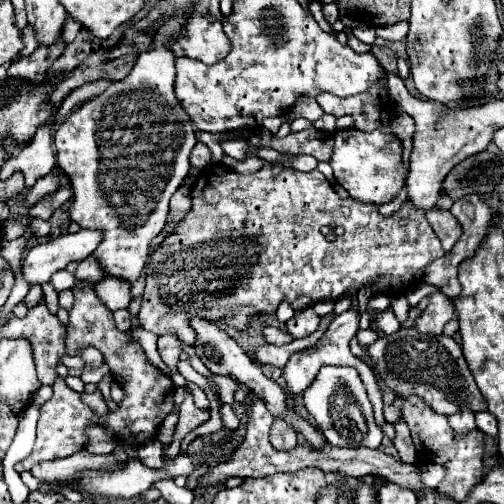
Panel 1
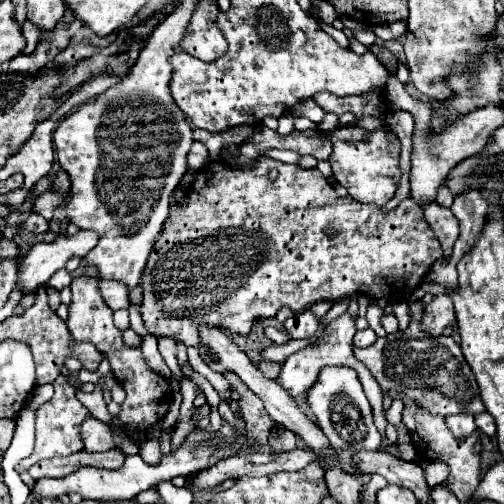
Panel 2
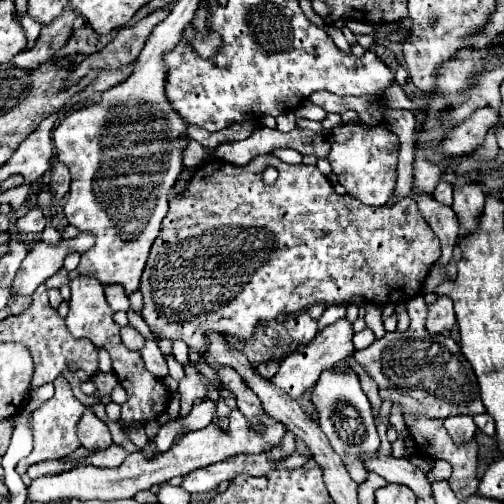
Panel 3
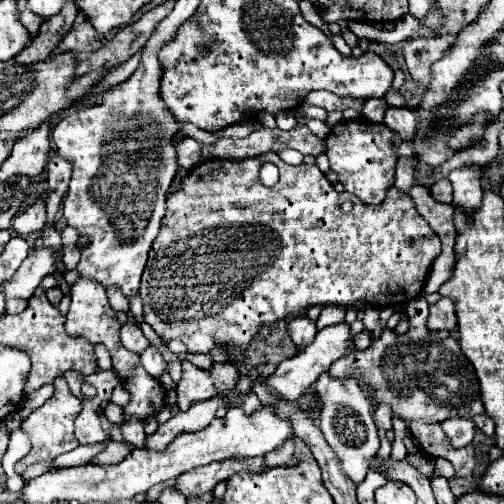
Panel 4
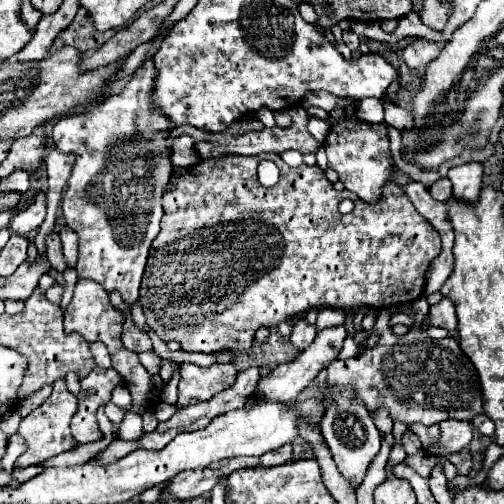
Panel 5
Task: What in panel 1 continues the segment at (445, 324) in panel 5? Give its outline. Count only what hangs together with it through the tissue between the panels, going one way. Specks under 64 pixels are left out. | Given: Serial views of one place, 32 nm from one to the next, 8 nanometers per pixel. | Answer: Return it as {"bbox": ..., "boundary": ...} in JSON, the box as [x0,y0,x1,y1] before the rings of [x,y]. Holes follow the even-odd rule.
{"bbox":[416,292,454,334],"boundary":[[[442,292],[430,294],[430,302],[426,310],[416,320],[416,330],[420,334],[442,334],[442,328],[448,320],[454,318],[454,304],[448,304],[448,298],[442,296]]]}

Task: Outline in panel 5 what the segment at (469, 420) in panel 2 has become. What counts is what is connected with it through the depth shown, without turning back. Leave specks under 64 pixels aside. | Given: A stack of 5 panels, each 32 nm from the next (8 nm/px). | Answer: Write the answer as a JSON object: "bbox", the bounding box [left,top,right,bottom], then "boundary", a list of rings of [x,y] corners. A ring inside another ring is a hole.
{"bbox":[440,420,472,460],"boundary":[[[444,420],[440,422],[440,460],[448,456],[448,452],[458,452],[468,446],[472,440],[472,424],[468,420]]]}

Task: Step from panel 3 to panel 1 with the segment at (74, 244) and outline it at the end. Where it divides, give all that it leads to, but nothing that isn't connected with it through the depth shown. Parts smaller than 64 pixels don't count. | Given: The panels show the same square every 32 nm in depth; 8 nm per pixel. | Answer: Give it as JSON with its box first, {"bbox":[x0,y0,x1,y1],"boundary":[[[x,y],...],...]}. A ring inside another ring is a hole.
{"bbox":[22,230,102,286],"boundary":[[[80,230],[76,234],[66,234],[30,248],[22,264],[24,278],[30,282],[30,286],[48,282],[54,272],[64,270],[70,262],[88,258],[98,248],[102,238],[102,230]]]}

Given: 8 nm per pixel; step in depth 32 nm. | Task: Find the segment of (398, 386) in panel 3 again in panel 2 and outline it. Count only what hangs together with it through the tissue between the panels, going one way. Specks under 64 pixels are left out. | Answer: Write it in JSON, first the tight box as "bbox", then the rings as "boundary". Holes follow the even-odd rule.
{"bbox":[354,302,486,416],"boundary":[[[420,302],[410,304],[410,314],[412,314],[412,322],[406,330],[398,330],[394,334],[378,338],[368,348],[354,348],[354,356],[370,368],[370,372],[376,376],[382,392],[390,392],[392,398],[400,398],[402,402],[416,402],[422,408],[430,410],[430,414],[434,414],[434,416],[448,416],[448,414],[458,414],[458,412],[468,412],[468,414],[484,412],[486,406],[480,398],[478,384],[476,384],[476,378],[474,378],[468,362],[454,358],[454,346],[458,346],[458,344],[450,336],[428,336],[426,332],[420,330],[420,318],[422,318]]]}

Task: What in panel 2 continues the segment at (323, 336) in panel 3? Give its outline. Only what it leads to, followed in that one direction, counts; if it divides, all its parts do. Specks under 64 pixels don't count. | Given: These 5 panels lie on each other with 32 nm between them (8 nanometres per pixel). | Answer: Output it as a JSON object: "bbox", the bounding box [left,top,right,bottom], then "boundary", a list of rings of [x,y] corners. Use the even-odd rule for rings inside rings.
{"bbox":[278,312,388,436],"boundary":[[[344,312],[344,314],[338,316],[338,318],[334,318],[334,320],[324,328],[324,334],[316,340],[316,344],[312,344],[312,346],[300,350],[300,352],[296,352],[296,354],[292,354],[292,356],[286,360],[286,364],[282,366],[278,384],[282,384],[282,388],[284,388],[292,398],[296,398],[296,396],[304,394],[308,388],[312,388],[312,384],[316,382],[316,376],[318,376],[320,368],[324,368],[324,366],[350,366],[350,368],[354,368],[354,370],[358,372],[358,376],[360,376],[360,382],[362,382],[362,386],[364,386],[364,392],[366,392],[366,396],[368,396],[368,400],[370,400],[370,404],[372,404],[372,410],[374,410],[374,424],[378,426],[378,430],[380,430],[382,436],[384,436],[384,428],[386,428],[388,422],[386,422],[384,412],[382,412],[382,410],[384,410],[384,408],[382,408],[382,390],[380,390],[376,378],[370,374],[370,370],[368,370],[360,360],[356,360],[356,356],[352,354],[352,338],[354,338],[354,334],[356,334],[356,320],[354,320],[348,312]]]}

